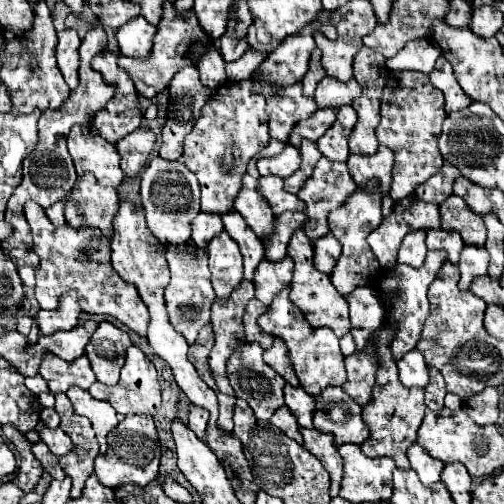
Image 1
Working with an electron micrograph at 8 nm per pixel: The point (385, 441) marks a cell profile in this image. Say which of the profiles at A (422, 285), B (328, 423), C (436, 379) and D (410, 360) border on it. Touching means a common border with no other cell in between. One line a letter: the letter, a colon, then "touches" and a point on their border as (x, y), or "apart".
A: touches (393, 338)
B: touches (365, 425)
C: touches (423, 398)
D: touches (400, 379)

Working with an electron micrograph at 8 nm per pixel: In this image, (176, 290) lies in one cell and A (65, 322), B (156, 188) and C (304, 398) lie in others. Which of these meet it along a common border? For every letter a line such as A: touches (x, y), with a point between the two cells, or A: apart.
A: apart
B: touches (178, 244)
C: apart

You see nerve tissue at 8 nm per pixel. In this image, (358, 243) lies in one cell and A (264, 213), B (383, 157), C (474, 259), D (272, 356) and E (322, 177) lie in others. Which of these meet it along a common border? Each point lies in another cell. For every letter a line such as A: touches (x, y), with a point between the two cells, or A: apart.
A: apart
B: touches (377, 181)
C: apart
D: apart
E: touches (337, 207)

